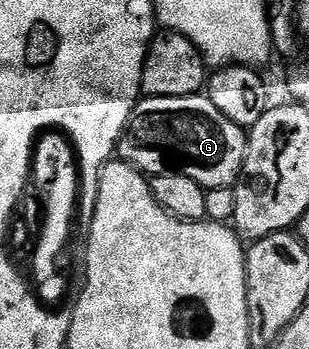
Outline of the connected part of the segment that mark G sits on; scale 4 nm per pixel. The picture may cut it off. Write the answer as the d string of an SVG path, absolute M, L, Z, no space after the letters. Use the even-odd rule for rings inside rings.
M203 93L173 98L141 97L124 131L118 154L145 176L181 174L204 187L205 191L235 187L248 151L245 127L234 124Z

